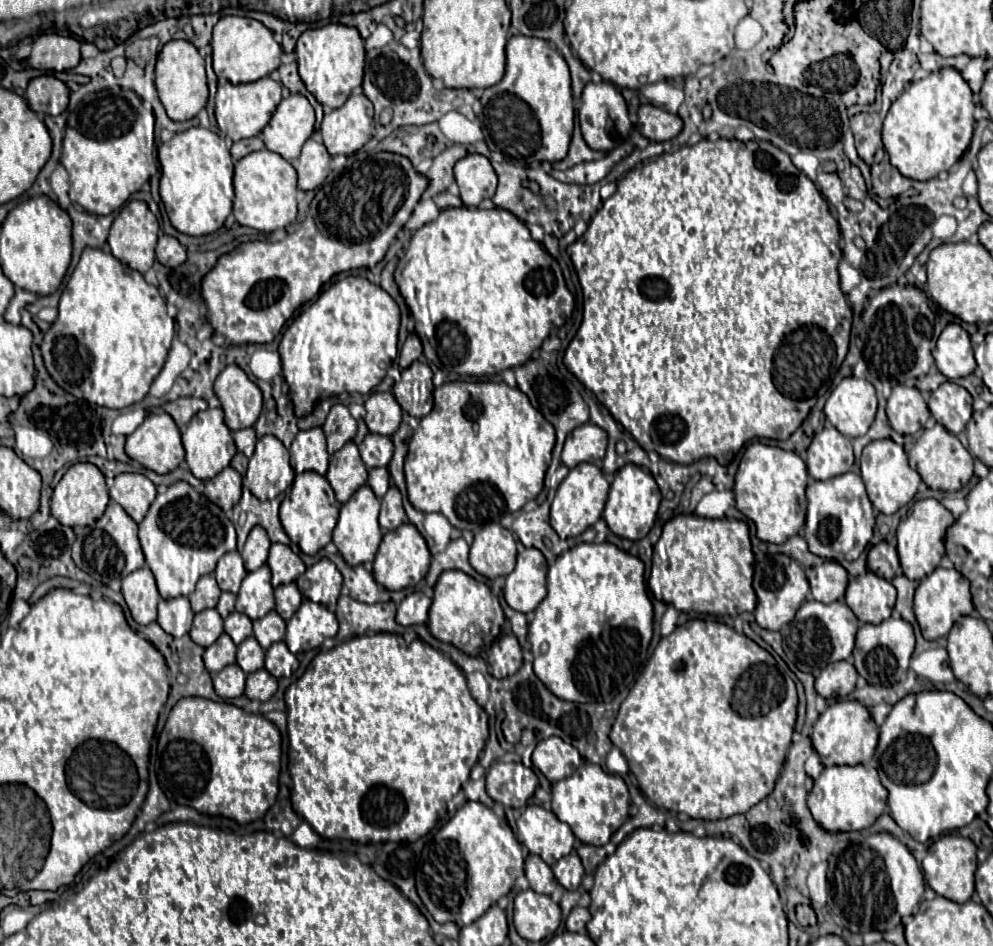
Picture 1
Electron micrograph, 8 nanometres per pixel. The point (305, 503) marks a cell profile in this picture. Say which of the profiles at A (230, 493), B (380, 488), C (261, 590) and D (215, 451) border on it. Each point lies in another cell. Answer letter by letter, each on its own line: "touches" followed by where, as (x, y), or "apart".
A: apart
B: apart
C: apart
D: apart

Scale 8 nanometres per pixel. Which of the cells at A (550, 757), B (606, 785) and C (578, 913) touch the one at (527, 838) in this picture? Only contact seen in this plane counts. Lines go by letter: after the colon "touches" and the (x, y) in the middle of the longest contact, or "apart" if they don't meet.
A: apart
B: touches (563, 822)
C: apart

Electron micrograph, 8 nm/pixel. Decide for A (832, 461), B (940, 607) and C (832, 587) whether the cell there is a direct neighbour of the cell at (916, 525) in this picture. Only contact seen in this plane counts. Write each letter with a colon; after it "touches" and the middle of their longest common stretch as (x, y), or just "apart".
A: apart
B: touches (930, 573)
C: apart

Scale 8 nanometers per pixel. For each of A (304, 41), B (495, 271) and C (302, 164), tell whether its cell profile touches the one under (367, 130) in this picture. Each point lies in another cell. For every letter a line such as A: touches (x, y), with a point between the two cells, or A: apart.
A: touches (343, 102)
B: apart
C: touches (325, 146)

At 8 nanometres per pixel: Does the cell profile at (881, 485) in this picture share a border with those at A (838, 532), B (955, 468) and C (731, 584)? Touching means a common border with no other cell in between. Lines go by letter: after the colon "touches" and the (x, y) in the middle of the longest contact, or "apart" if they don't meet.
A: touches (866, 492)
B: touches (910, 465)
C: apart

